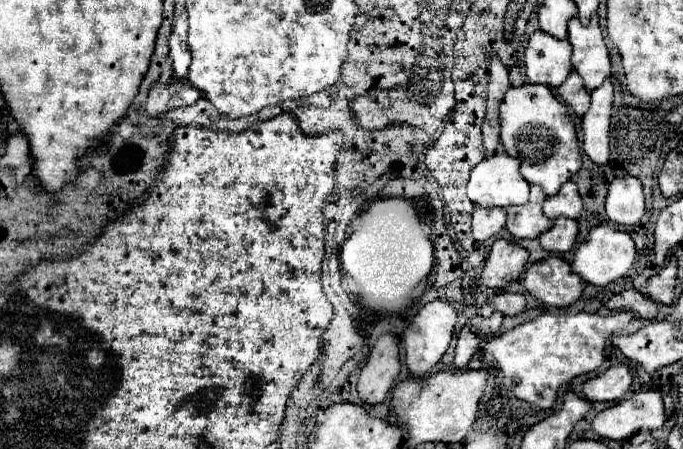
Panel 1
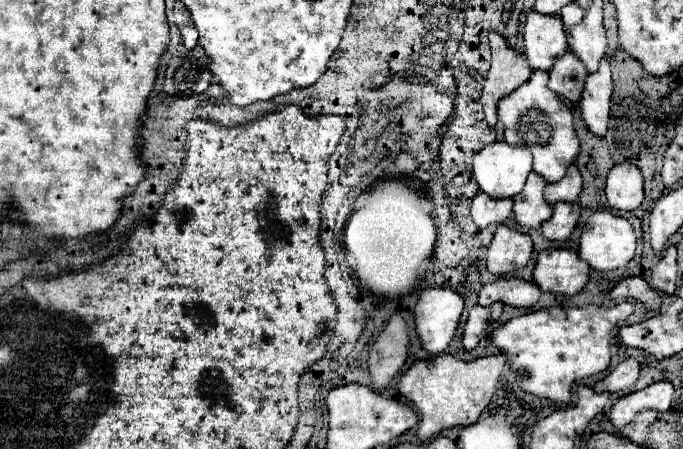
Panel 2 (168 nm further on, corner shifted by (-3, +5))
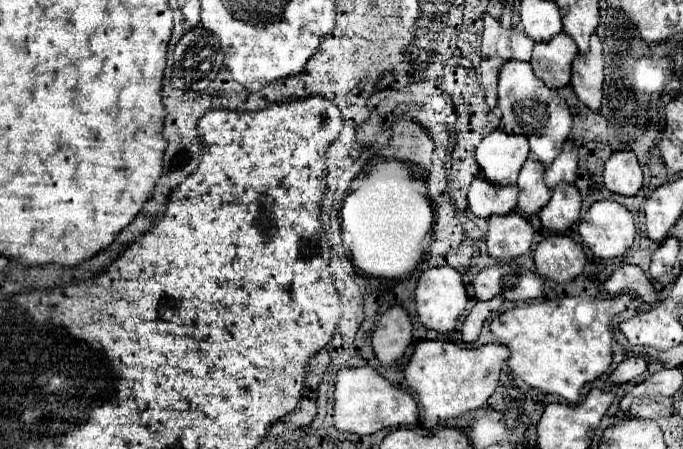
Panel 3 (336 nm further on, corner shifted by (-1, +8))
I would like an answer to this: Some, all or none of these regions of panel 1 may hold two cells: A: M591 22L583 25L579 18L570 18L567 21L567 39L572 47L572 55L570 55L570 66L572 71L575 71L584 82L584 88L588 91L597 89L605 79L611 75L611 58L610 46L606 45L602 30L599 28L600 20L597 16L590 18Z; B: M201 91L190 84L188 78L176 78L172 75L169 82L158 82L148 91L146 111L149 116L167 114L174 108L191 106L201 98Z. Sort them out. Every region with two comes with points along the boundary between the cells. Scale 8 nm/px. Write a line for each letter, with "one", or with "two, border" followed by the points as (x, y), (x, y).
A: one
B: one

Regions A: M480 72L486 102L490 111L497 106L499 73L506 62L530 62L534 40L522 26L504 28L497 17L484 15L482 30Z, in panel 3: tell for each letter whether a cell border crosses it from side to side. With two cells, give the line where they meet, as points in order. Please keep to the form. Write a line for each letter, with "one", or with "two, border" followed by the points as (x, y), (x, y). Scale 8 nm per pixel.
A: one

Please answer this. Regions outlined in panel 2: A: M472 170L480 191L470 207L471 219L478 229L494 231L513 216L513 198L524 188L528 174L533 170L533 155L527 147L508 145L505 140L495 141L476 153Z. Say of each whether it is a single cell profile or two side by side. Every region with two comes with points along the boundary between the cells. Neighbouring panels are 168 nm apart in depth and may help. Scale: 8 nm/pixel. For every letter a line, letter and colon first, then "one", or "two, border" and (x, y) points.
A: two, border (480, 191), (496, 198), (512, 198)

